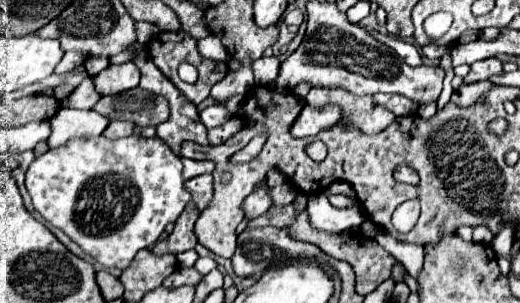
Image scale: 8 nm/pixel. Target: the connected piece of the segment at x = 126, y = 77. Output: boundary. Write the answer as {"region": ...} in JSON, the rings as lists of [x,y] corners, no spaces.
{"region":[[[134,62],[110,64],[98,76],[94,76],[94,88],[100,96],[110,96],[136,88],[138,82],[140,82],[140,72]]]}

